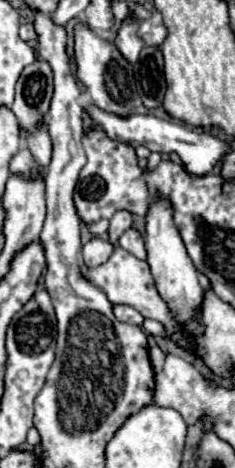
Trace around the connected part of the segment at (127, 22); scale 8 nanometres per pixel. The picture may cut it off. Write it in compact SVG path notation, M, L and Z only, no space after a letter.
M124 19L120 31L118 31L118 37L114 41L114 45L118 47L118 51L130 61L130 63L136 63L138 61L138 55L144 47L144 43L138 39L136 35L136 29L138 29L138 23L134 23L132 19Z

